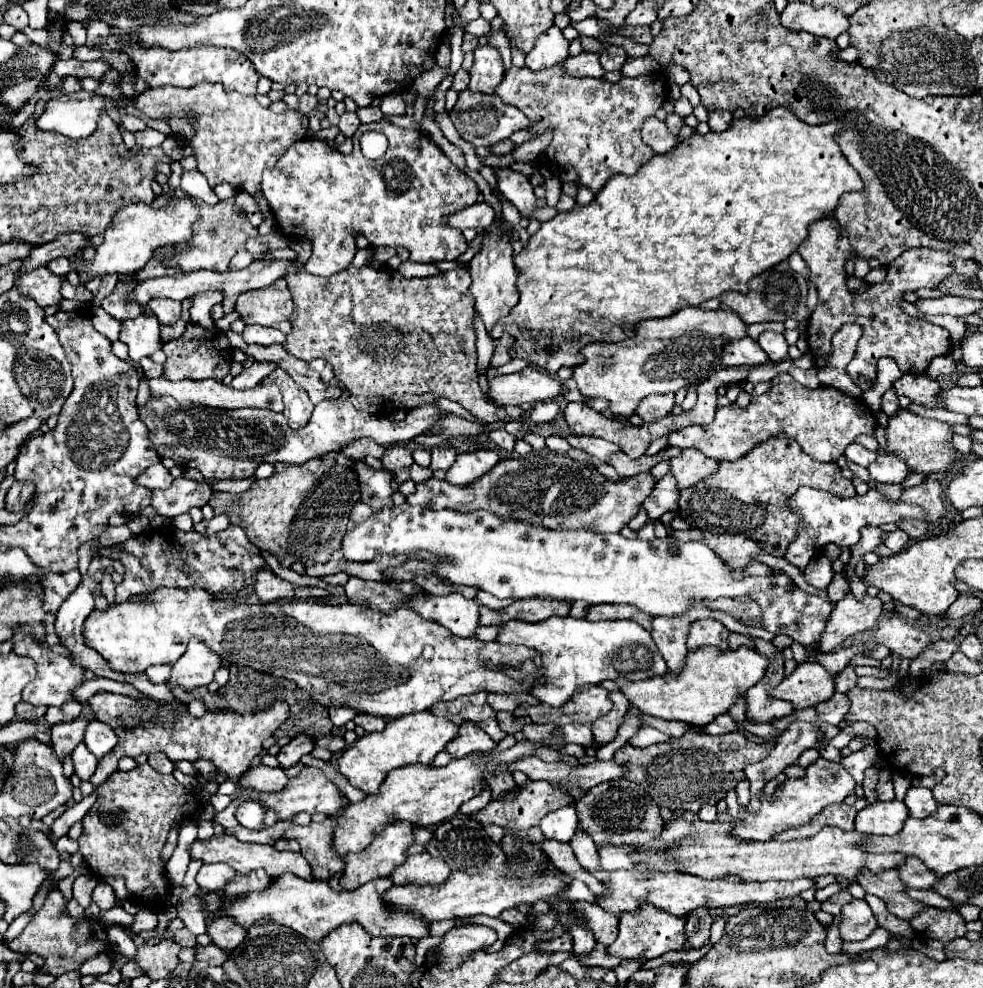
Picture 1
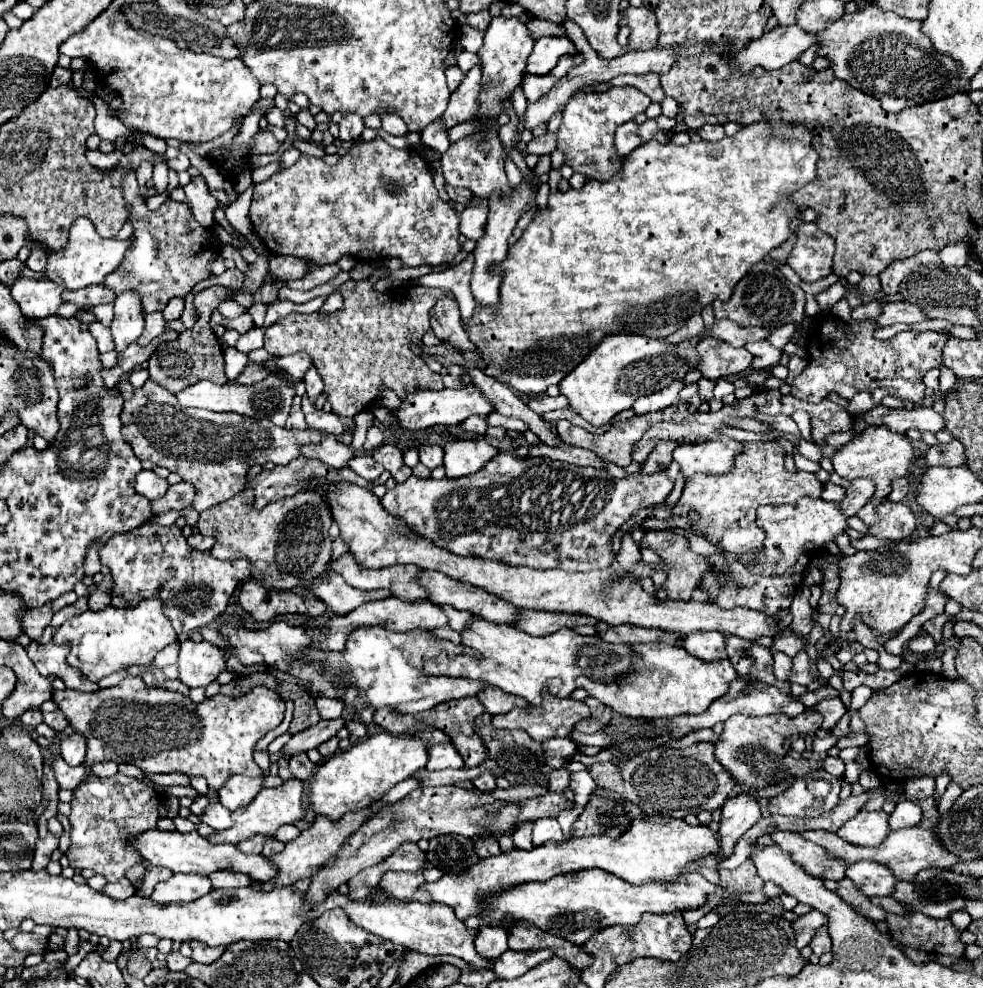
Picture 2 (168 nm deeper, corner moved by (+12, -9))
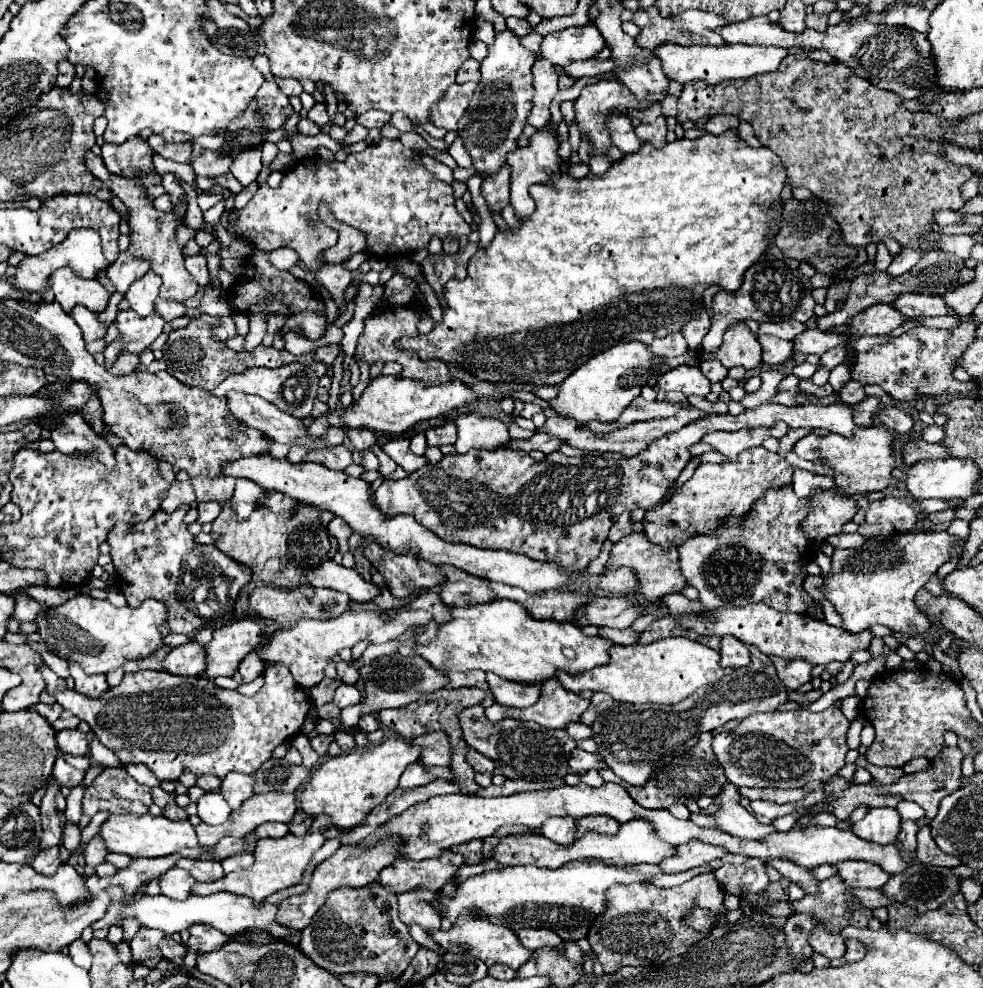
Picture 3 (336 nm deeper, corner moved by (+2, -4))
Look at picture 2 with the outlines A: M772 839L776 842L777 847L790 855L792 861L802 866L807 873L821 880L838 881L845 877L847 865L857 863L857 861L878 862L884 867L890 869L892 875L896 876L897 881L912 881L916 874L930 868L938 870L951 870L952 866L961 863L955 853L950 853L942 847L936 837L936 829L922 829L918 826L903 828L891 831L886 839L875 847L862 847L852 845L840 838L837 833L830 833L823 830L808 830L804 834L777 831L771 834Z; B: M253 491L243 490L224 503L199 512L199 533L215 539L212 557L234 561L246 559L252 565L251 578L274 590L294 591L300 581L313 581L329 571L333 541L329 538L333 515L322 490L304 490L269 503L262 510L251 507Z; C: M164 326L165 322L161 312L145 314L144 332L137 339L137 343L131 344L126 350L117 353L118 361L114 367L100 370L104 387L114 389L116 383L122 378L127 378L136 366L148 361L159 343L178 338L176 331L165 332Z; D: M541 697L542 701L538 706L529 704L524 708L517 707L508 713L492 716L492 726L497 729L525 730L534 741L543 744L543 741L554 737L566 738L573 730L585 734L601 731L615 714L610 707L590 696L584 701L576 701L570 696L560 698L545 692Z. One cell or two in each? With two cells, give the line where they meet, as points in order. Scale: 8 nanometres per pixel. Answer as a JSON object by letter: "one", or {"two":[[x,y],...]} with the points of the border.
{"A":{"two":[[804,834],[806,838],[819,844],[828,855],[841,859],[846,865]]},"B":"one","C":{"two":[[164,332],[145,346],[136,344]]},"D":{"two":[[584,701],[590,714],[582,719],[574,729]]}}

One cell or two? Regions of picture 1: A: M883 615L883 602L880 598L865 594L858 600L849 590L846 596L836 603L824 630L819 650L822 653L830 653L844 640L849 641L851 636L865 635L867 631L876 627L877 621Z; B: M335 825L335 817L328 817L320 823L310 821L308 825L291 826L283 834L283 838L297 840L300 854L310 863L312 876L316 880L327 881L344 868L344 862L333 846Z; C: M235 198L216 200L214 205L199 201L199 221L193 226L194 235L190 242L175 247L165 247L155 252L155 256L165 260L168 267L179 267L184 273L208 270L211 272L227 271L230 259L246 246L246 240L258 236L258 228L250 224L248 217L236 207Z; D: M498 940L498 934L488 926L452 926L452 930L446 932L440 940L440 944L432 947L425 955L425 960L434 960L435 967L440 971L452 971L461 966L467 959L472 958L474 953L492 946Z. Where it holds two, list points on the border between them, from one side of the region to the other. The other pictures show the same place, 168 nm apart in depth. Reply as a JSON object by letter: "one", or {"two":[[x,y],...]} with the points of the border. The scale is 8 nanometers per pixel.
{"A":"one","B":"one","C":"one","D":"one"}

